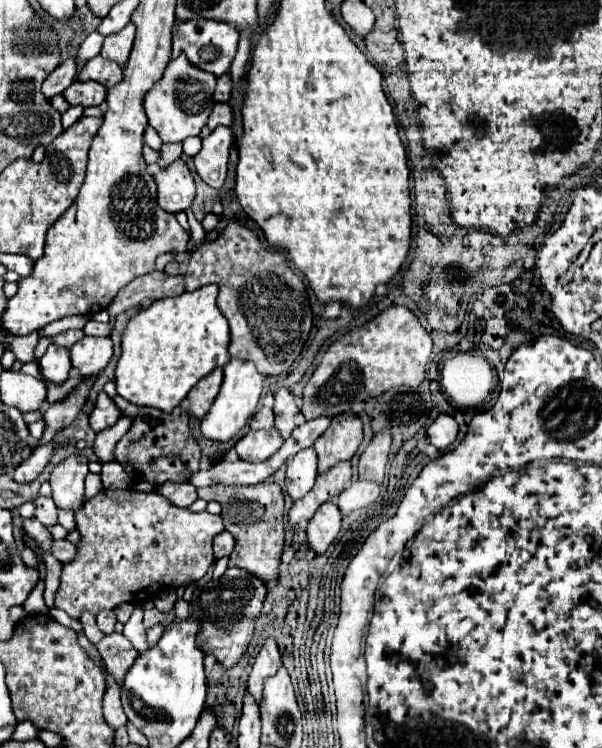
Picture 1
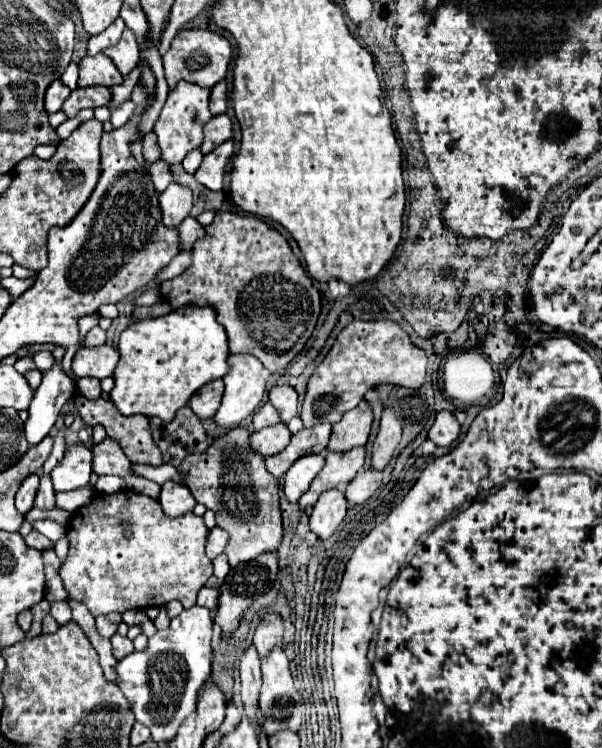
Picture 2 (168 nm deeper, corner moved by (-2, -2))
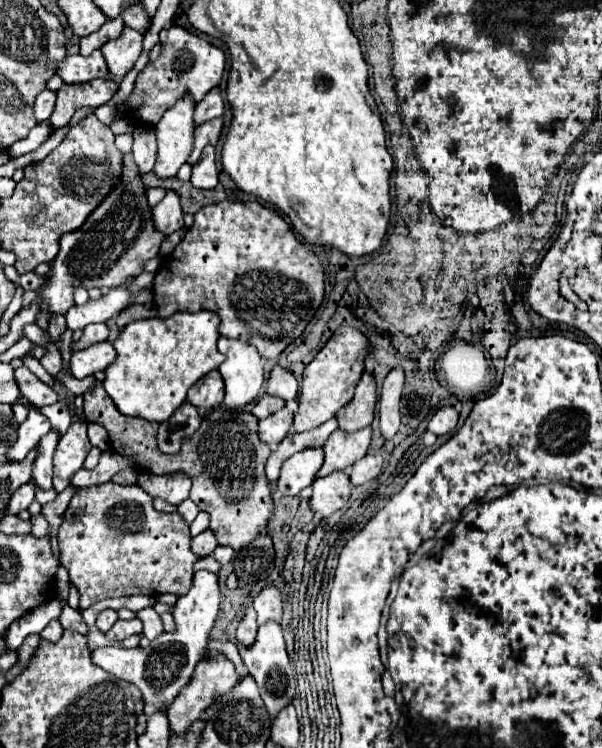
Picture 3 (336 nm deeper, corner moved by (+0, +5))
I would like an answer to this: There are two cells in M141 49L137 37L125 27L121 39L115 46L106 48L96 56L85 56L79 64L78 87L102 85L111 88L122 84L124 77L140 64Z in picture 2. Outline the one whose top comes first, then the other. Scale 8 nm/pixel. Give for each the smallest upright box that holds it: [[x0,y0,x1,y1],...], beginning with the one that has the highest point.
[[103,27,141,77],[78,53,124,88]]

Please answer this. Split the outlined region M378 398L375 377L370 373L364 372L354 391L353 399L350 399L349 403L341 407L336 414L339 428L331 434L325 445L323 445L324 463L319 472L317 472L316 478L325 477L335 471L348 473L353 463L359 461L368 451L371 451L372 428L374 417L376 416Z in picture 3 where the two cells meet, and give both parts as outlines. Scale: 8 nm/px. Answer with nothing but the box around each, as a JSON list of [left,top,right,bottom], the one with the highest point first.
[[336,372,378,432],[316,426,373,478]]

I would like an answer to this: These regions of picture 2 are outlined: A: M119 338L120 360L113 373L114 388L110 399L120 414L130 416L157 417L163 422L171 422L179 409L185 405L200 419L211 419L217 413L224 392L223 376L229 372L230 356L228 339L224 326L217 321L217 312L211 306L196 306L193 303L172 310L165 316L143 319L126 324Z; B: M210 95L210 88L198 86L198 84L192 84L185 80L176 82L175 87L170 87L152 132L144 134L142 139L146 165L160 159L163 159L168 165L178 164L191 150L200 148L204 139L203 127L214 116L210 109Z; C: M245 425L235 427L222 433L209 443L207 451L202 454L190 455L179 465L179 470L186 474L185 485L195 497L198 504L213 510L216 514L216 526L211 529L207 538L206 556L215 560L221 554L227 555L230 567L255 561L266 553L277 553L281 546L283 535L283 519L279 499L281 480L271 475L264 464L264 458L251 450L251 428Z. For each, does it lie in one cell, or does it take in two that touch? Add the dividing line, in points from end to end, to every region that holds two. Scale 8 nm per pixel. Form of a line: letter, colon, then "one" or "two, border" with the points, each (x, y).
A: two, border (222, 378), (219, 377), (207, 381), (188, 400), (188, 404)
B: two, border (152, 130), (156, 135), (161, 158)
C: two, border (216, 526), (220, 527), (228, 535), (225, 552)

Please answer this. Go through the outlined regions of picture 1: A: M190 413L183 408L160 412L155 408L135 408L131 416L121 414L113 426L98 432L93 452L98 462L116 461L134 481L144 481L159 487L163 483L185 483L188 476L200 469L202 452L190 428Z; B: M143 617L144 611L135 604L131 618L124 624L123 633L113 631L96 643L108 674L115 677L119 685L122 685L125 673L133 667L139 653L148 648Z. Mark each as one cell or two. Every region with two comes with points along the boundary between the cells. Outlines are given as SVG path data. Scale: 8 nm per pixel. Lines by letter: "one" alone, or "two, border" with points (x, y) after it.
A: two, border (128, 416), (130, 420), (129, 427), (116, 442), (113, 449), (115, 460)
B: two, border (121, 633), (131, 642), (139, 652)

